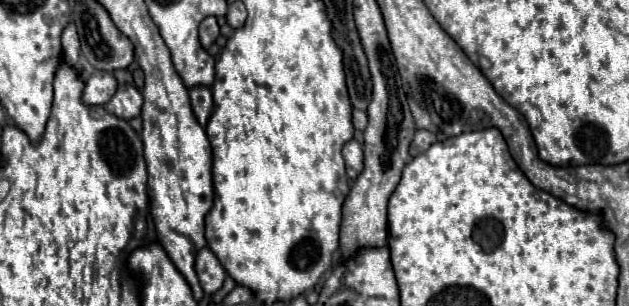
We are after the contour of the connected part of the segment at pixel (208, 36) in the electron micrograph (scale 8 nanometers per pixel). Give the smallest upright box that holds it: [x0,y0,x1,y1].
[200,16,220,48]

